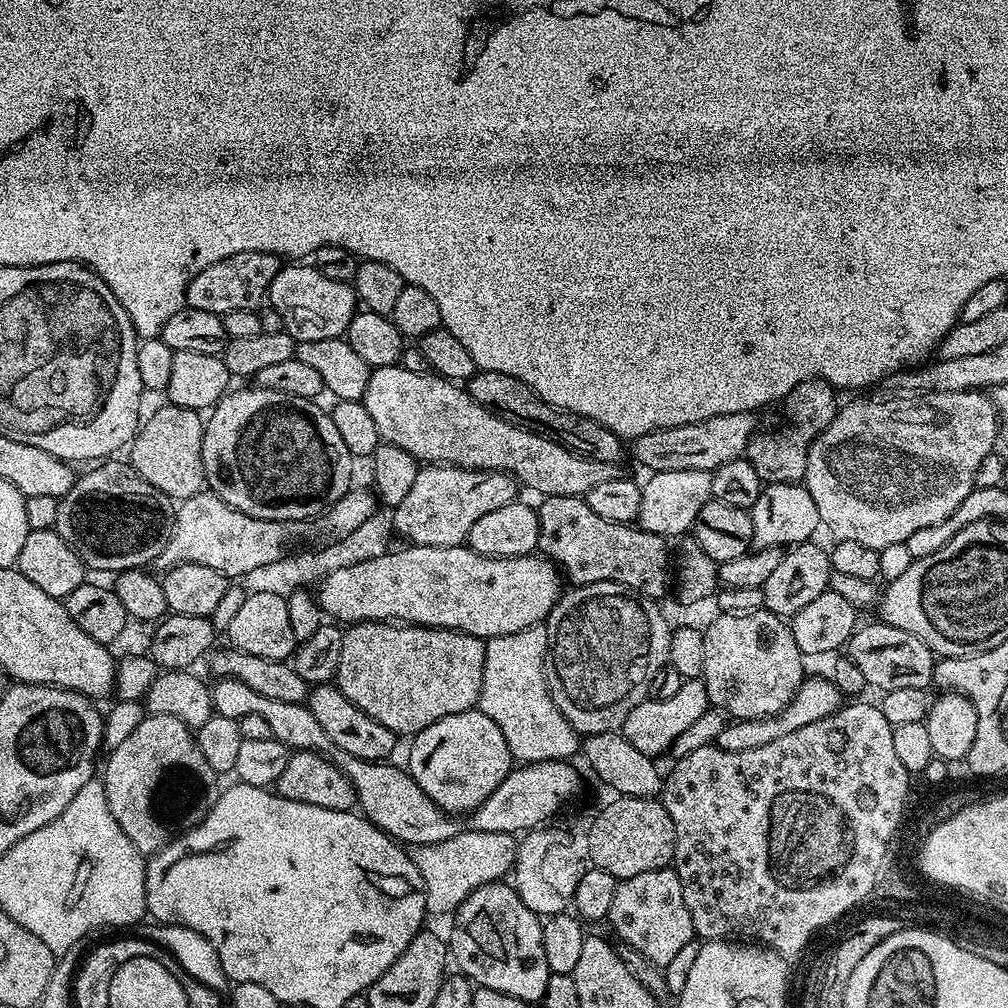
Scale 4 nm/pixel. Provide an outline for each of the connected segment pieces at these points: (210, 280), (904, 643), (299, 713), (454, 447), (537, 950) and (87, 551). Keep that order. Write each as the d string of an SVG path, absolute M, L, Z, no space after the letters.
M247 252L246 254L230 254L230 258L222 258L222 262L214 262L214 266L206 266L186 292L184 299L187 307L194 310L207 310L209 314L224 317L230 310L257 311L265 303L270 282L282 267L281 257L265 252Z
M861 623L846 643L847 655L862 669L868 685L873 689L880 688L881 693L898 690L901 686L928 688L933 683L937 657L928 649L926 642L906 630L898 630L898 626L875 623Z
M220 678L215 683L211 685L215 715L239 721L246 718L246 714L259 714L269 724L272 739L282 741L289 750L324 750L329 747L322 726L318 726L314 714L310 714L310 710L304 704L277 702L274 698L262 698L262 694L258 694L258 690L250 690L246 682Z
M399 364L373 368L362 403L370 410L370 418L374 418L374 426L378 426L385 445L401 447L419 462L506 472L523 487L525 484L540 492L541 497L584 496L601 482L610 482L622 475L619 463L592 460L546 436L502 422L478 406L459 383L432 372L413 374Z
M497 882L478 886L474 894L465 898L457 906L451 917L452 940L450 936L450 956L461 973L470 979L473 985L490 990L498 990L502 994L510 994L514 998L524 1000L530 1006L543 1001L544 987L549 978L546 950L542 950L542 930L544 925L541 917L533 913L513 885L508 882Z
M112 458L89 468L92 469L85 476L77 475L72 489L65 496L59 497L56 533L75 549L85 568L93 573L119 574L131 568L143 569L151 565L162 554L162 550L166 550L166 542L170 542L177 505L166 494L162 494L158 486L150 486L146 478L139 476L131 463L119 464L116 458Z

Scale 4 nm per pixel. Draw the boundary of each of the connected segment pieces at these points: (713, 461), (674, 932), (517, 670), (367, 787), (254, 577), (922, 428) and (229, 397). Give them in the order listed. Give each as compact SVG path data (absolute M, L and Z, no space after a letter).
M750 412L718 414L702 422L654 430L631 441L630 456L632 452L633 458L642 467L648 468L649 473L670 470L702 470L713 473L726 462L739 460L747 453L748 443L752 441L758 428L756 418Z
M672 866L646 870L646 874L634 874L634 878L619 881L607 923L612 924L621 945L634 949L657 966L669 964L678 950L693 943L696 936L690 910L686 910L686 898L682 898L682 882L678 882Z
M535 624L526 630L518 630L518 634L502 634L491 637L484 645L484 673L482 674L482 690L480 691L479 711L492 719L498 730L502 730L502 738L506 738L506 746L510 746L513 761L521 765L537 764L543 760L571 761L572 755L582 748L582 736L558 710L554 698L548 689L546 661L548 659L548 629L544 624Z
M336 752L334 763L348 776L362 815L401 845L446 842L446 838L454 838L462 831L462 824L456 821L459 819L451 812L443 812L403 767L395 768L392 762L359 760L345 752Z
M377 510L370 518L362 522L358 529L352 530L350 536L344 536L340 540L331 541L326 547L314 552L304 552L300 556L285 556L277 562L269 565L258 566L257 569L247 573L244 577L244 586L248 592L278 594L287 597L292 590L318 584L330 574L342 570L345 566L357 565L358 562L369 561L370 558L378 558L389 551L390 540L394 538L393 511Z
M969 390L967 392L926 392L923 394L900 394L897 400L852 400L849 404L841 403L837 414L830 422L830 426L826 426L817 434L808 445L808 465L804 471L804 479L802 481L804 487L810 490L810 498L814 498L814 506L818 506L818 514L820 515L820 523L826 529L829 528L833 532L836 540L849 540L850 542L858 542L861 546L870 546L874 549L882 549L886 546L894 546L895 544L905 544L910 538L910 534L917 533L918 530L926 530L930 526L934 526L938 522L942 522L946 518L950 518L950 514L954 514L954 510L958 510L958 506L962 506L962 502L968 497L973 488L976 487L976 475L978 474L978 466L982 466L982 458L986 458L986 454L990 454L996 447L998 441L998 417L996 408L992 405L991 399L983 391Z
M249 386L249 388L240 388L237 392L236 389L228 391L206 416L204 437L202 438L202 462L204 463L204 479L207 487L220 496L222 502L226 502L242 514L250 514L250 518L297 522L296 520L308 520L311 516L316 518L327 512L334 502L338 502L350 491L353 456L350 454L350 450L346 450L346 442L342 442L342 437L338 435L338 429L334 426L331 415L325 409L323 412L318 405L316 400L282 394L278 390L270 390L269 388Z

